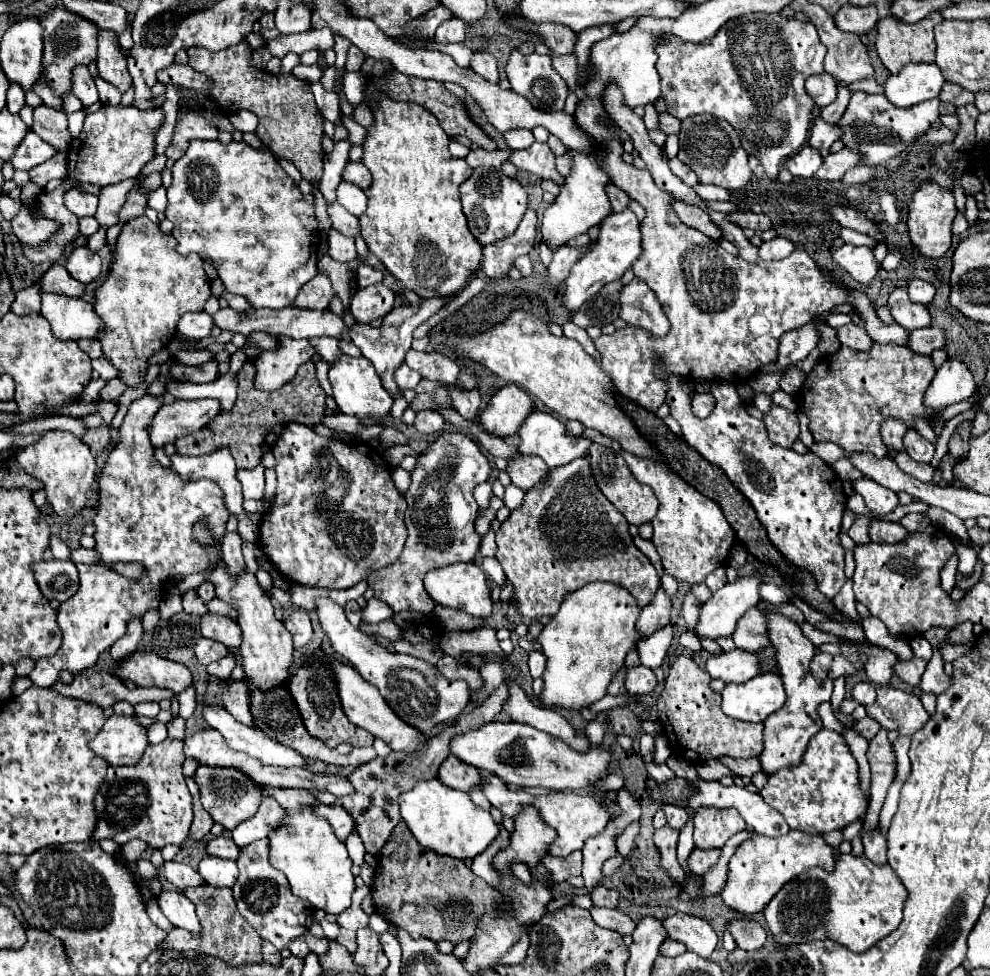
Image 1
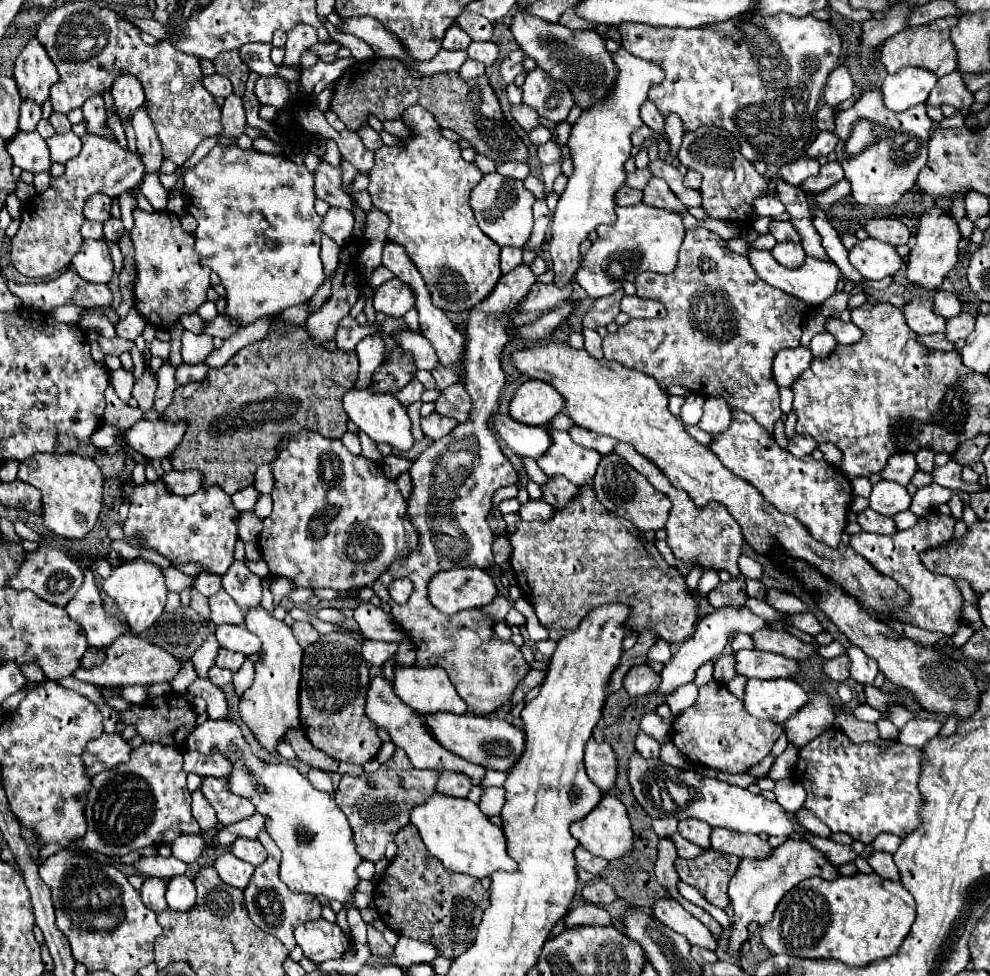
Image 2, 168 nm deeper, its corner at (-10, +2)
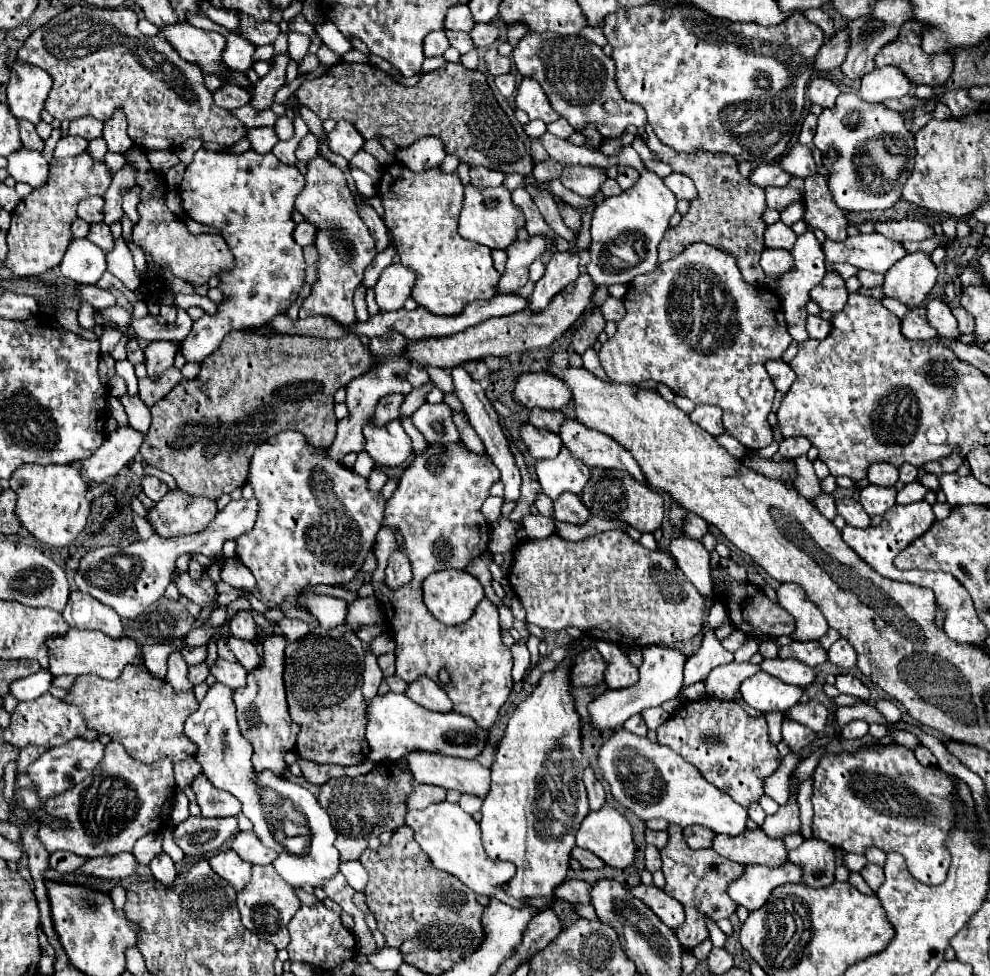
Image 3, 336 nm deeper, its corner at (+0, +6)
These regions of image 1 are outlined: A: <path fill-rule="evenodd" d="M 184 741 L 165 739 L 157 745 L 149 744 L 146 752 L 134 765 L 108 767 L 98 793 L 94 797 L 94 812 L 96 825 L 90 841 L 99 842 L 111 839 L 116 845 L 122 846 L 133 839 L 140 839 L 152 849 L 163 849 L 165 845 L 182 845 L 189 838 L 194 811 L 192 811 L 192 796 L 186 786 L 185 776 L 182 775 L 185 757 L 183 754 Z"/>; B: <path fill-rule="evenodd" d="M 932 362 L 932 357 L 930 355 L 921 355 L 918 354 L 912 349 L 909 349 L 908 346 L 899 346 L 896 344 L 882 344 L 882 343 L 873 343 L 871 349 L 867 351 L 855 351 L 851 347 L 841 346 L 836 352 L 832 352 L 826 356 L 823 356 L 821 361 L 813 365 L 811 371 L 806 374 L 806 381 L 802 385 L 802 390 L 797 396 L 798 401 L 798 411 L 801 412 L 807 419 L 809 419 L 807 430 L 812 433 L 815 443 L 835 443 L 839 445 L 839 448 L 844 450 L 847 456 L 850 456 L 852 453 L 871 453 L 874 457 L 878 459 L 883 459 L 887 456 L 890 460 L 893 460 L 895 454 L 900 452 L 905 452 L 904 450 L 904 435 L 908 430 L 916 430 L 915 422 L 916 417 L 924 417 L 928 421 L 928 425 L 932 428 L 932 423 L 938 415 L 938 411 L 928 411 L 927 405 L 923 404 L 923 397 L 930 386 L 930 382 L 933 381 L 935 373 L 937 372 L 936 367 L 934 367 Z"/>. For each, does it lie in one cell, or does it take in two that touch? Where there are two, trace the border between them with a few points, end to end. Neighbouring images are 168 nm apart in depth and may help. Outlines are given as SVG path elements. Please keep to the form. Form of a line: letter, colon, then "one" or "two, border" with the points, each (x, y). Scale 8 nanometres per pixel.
A: one
B: two, border (908, 429), (894, 416), (888, 416), (880, 424), (880, 439), (887, 455)

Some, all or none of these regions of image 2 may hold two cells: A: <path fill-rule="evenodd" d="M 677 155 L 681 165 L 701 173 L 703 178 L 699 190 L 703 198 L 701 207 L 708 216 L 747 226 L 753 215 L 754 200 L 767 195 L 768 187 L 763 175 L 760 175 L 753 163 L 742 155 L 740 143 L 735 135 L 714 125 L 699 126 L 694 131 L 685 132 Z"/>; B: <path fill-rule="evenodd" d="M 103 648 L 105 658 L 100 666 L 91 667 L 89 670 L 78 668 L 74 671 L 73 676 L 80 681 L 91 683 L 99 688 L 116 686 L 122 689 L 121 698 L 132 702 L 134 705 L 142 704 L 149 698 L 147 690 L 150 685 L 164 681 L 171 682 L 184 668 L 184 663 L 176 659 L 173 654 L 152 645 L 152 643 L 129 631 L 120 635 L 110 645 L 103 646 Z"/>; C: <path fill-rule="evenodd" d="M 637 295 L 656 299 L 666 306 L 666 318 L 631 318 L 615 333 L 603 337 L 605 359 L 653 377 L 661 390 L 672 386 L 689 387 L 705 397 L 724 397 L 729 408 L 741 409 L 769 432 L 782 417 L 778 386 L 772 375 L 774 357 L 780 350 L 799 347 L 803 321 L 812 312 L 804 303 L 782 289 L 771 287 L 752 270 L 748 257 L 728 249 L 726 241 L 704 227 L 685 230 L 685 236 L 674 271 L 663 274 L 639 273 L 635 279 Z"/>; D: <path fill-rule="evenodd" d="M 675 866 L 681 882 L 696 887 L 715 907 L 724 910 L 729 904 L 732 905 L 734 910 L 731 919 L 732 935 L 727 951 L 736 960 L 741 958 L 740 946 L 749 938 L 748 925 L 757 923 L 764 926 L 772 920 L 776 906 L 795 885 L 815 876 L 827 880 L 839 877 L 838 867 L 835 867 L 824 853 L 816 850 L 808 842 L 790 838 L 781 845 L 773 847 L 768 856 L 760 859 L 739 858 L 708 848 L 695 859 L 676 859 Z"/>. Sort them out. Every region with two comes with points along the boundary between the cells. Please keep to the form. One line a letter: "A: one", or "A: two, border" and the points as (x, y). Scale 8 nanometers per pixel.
A: one
B: two, border (149, 685), (120, 684), (117, 686)
C: one
D: two, border (740, 858), (728, 882), (730, 903)

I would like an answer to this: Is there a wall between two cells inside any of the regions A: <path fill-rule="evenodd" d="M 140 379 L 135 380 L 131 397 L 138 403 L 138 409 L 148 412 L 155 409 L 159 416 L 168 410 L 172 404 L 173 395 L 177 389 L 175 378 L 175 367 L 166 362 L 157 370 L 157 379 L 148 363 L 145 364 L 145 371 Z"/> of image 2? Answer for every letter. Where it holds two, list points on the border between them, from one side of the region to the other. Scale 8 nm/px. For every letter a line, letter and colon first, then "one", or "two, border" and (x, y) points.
A: two, border (157, 379), (152, 401), (153, 407)

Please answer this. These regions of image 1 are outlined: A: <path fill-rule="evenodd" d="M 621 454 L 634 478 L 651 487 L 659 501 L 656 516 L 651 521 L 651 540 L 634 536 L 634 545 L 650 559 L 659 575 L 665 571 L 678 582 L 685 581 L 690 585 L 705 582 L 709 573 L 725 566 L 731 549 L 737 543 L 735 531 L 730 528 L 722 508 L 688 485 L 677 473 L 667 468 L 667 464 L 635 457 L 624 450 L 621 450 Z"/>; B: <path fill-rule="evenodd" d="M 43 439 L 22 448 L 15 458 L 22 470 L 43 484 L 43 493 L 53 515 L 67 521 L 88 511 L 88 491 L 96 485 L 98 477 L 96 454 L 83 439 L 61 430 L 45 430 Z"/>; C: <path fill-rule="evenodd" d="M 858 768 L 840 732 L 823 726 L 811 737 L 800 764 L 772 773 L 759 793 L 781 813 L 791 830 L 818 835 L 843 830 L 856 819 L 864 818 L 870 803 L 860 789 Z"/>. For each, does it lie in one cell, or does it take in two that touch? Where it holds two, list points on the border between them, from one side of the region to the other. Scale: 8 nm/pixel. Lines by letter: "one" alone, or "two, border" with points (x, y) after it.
A: two, border (651, 539), (659, 555), (661, 566), (665, 570)
B: one
C: one

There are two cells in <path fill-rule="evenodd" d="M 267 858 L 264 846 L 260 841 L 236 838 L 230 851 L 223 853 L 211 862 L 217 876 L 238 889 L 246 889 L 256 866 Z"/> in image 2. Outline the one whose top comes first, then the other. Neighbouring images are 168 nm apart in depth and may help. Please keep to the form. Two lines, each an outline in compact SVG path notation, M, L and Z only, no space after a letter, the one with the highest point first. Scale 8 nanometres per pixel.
M236 838L234 843L232 843L230 851L237 859L250 863L254 868L264 863L267 858L264 846L258 840Z
M231 851L223 853L211 864L217 876L220 876L224 883L241 890L246 889L255 869L250 863L237 859L235 855L232 855Z

